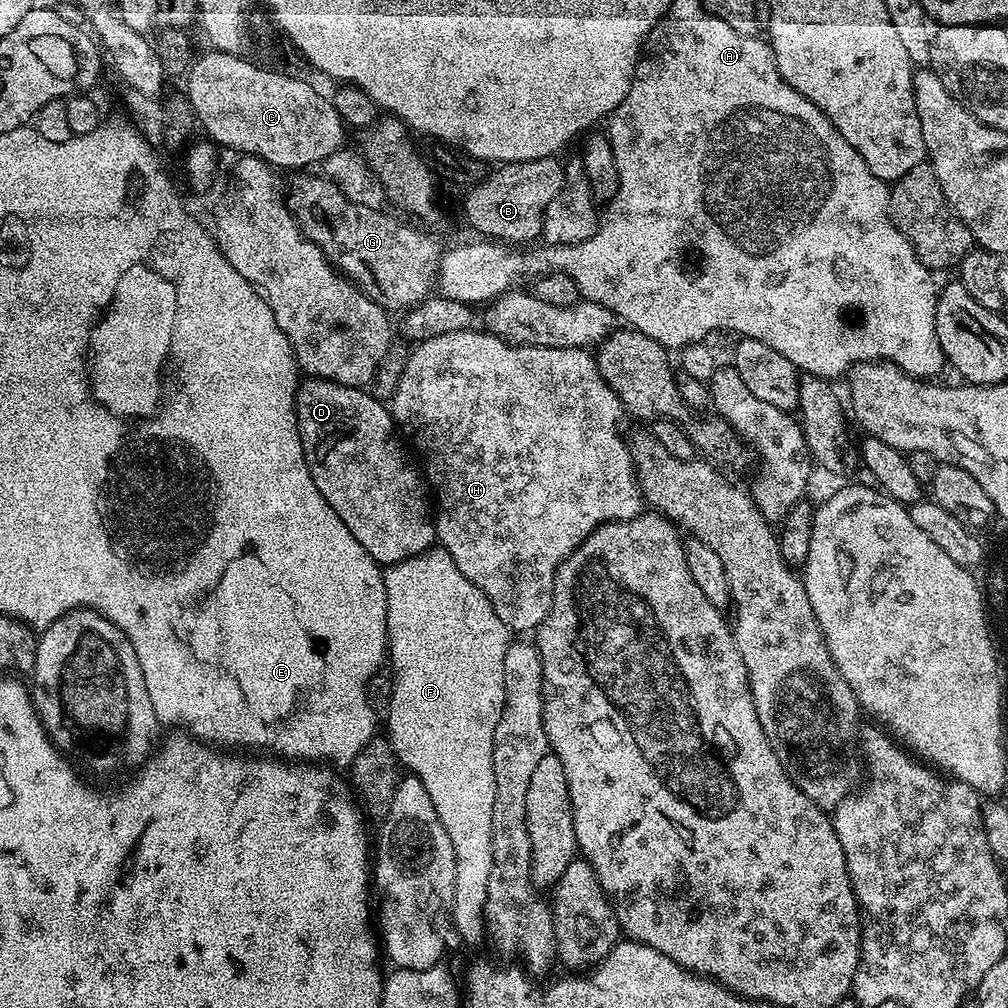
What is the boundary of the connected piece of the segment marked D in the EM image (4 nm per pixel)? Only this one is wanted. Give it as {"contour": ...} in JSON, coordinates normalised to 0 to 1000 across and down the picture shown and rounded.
{"contour":[[[302,375],[299,376],[298,386],[294,389],[294,425],[297,427],[298,437],[302,440],[302,453],[306,459],[308,470],[312,474],[312,482],[315,482],[319,494],[323,494],[323,498],[327,498],[327,506],[331,506],[331,510],[335,510],[335,514],[339,514],[343,526],[347,526],[347,530],[351,530],[351,534],[355,534],[355,538],[359,538],[363,550],[371,553],[374,560],[378,562],[393,560],[397,556],[405,555],[408,552],[415,551],[417,548],[428,545],[434,539],[431,508],[428,503],[425,505],[425,496],[427,500],[426,481],[423,479],[418,465],[414,461],[412,464],[405,457],[405,452],[401,449],[402,441],[395,432],[393,418],[390,417],[386,402],[382,398],[376,397],[369,392],[368,388],[359,385],[339,383],[329,377]]]}

